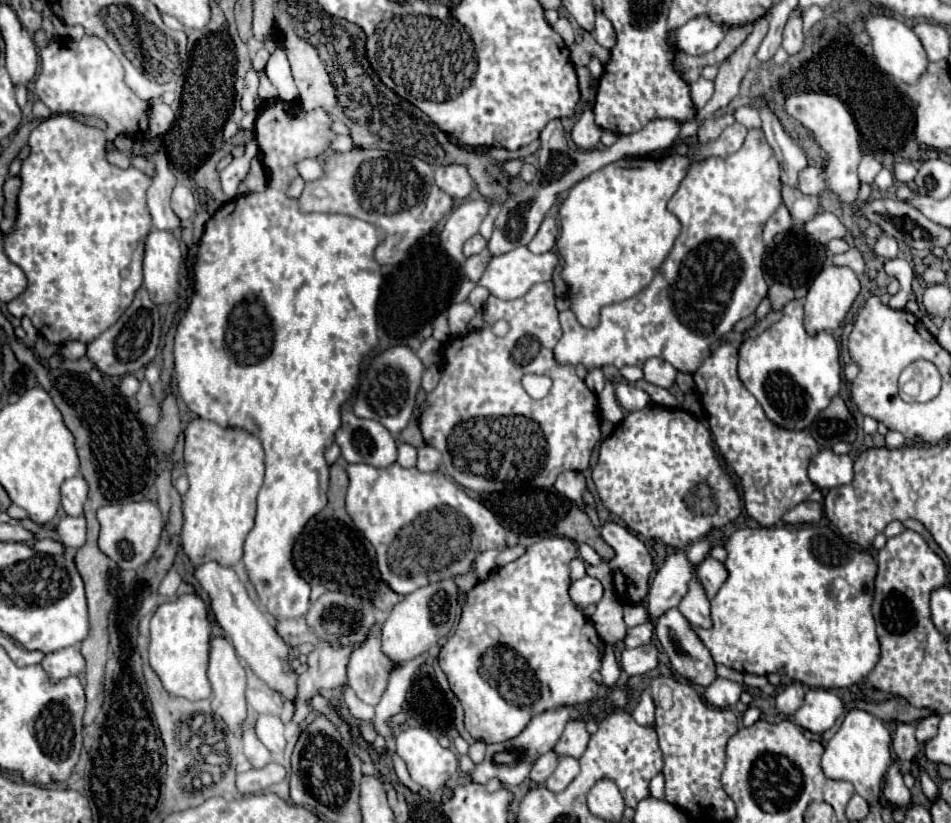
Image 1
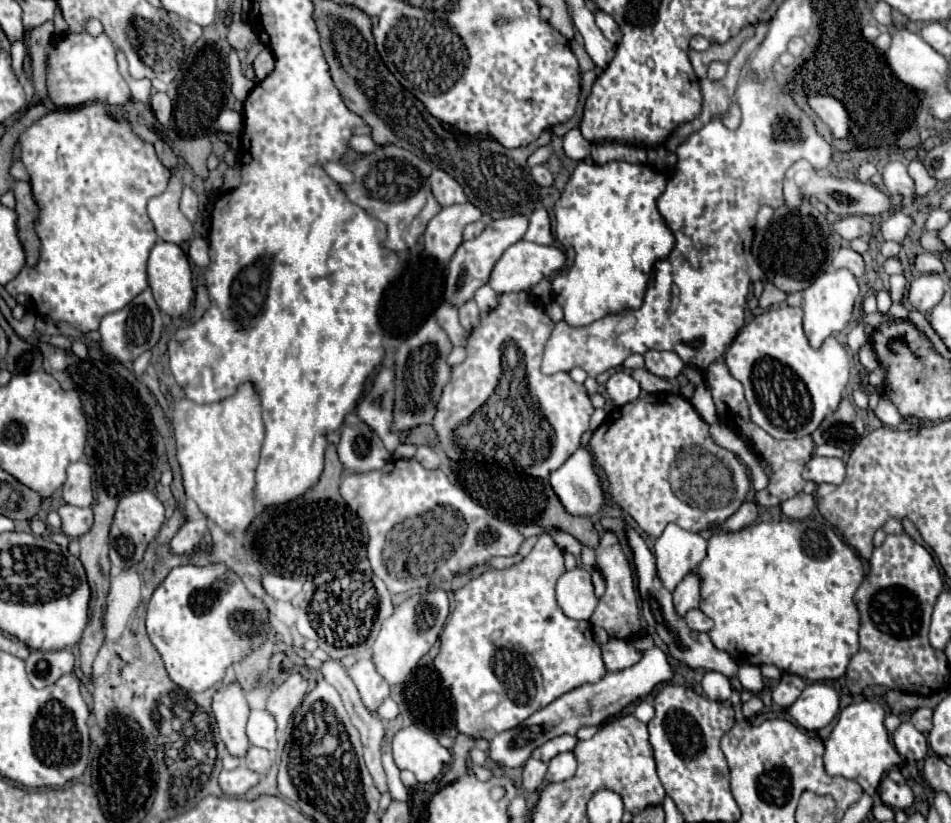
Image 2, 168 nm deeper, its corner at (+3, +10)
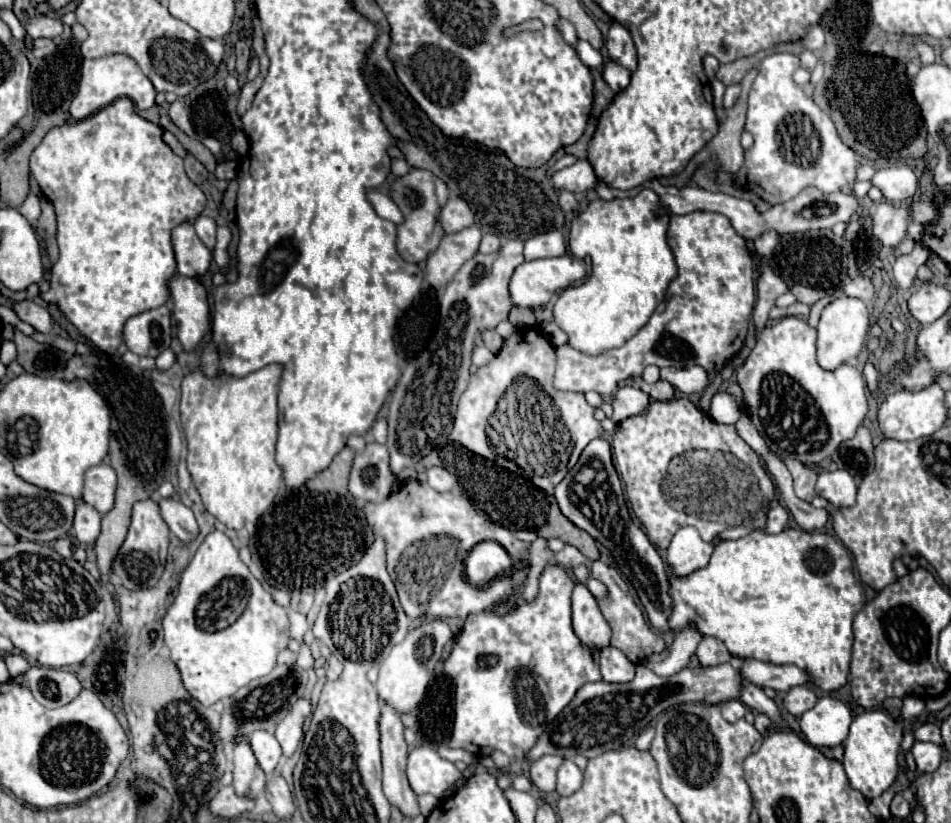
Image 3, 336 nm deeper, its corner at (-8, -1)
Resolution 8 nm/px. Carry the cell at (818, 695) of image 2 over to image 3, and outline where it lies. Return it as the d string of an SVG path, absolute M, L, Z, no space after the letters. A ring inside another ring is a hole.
M832 696L821 697L815 708L801 716L801 732L811 746L835 748L845 742L852 723L852 711L841 700Z

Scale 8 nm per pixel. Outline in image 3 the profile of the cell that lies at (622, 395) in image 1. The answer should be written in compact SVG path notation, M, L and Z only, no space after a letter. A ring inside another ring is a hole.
M621 386L611 400L613 406L613 422L623 422L629 416L637 416L639 412L643 412L643 408L647 408L649 398L645 392L631 388L631 386Z

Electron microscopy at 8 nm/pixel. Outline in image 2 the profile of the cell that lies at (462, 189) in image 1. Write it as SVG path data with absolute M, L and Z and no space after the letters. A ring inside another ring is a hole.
M434 169L430 175L430 185L432 185L432 193L438 199L438 203L442 207L454 205L454 203L464 203L466 195L464 189L460 187L460 183L456 179L452 179L446 171L442 169Z

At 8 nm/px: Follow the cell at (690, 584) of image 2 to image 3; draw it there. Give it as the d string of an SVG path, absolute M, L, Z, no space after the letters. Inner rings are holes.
M687 626L675 634L675 640L669 648L655 656L649 656L645 660L645 666L651 668L657 676L673 676L689 664L689 658L695 654L699 642L701 634L695 628Z

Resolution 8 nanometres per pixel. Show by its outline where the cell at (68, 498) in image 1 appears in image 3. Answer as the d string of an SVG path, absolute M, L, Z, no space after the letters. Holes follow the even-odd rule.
M103 462L87 470L83 500L87 500L87 504L97 508L101 514L107 514L115 504L115 488L117 474L109 462Z

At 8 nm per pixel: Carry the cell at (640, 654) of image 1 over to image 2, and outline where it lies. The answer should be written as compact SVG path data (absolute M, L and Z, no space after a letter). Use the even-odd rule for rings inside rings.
M610 639L602 645L602 657L608 671L620 671L636 665L642 659L642 653L638 653L634 643L628 639Z

